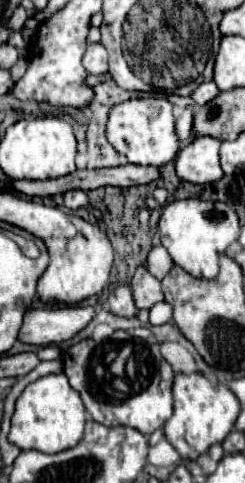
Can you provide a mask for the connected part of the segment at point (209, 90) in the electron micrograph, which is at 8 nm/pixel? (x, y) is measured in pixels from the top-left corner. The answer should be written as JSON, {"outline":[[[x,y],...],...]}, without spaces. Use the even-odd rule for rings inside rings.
{"outline":[[[210,81],[210,83],[200,83],[200,85],[196,87],[196,91],[192,93],[192,99],[194,99],[198,105],[206,105],[206,103],[212,101],[218,93],[220,93],[220,91],[218,91],[218,87],[216,87],[214,81]]]}

